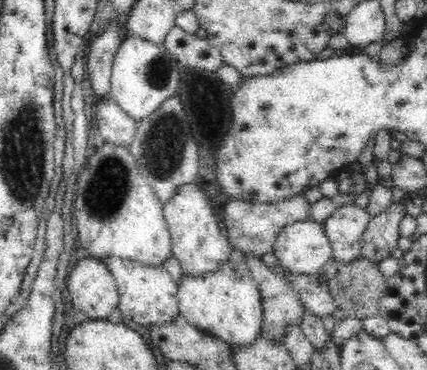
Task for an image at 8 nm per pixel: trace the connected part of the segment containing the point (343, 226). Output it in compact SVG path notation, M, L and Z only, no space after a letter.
M356 202L338 207L322 222L333 248L332 259L346 264L362 257L362 235L372 216L363 202Z

